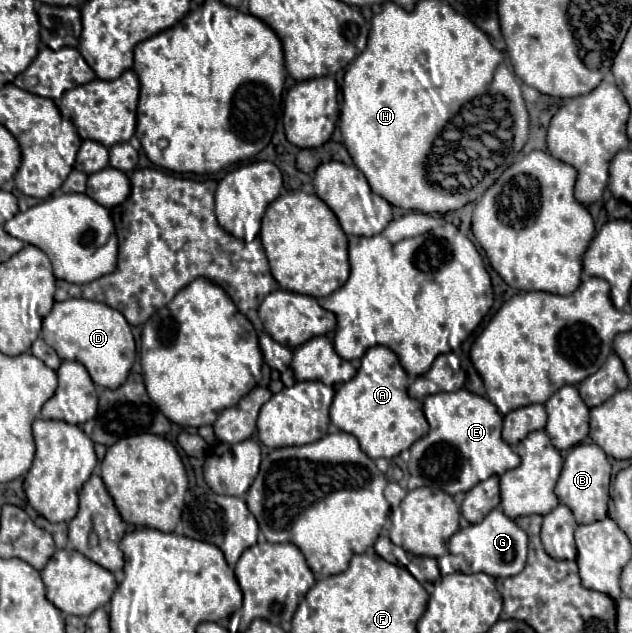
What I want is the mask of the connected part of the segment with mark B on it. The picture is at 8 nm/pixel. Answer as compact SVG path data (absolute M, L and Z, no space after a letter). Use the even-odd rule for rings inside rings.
M578 444L574 446L562 466L556 496L564 506L568 506L578 524L592 524L600 518L606 518L608 512L608 488L610 488L610 460L596 444Z

